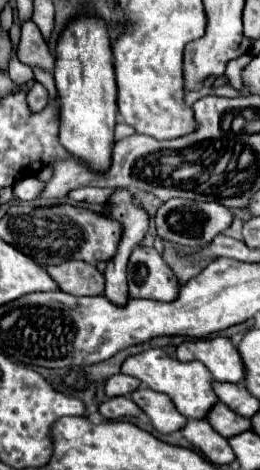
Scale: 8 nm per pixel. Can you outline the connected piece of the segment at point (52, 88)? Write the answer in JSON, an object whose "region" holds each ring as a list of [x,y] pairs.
{"region":[[[33,68],[35,80],[40,82],[49,93],[49,100],[55,100],[57,98],[57,90],[52,72],[41,70],[40,68]]]}

